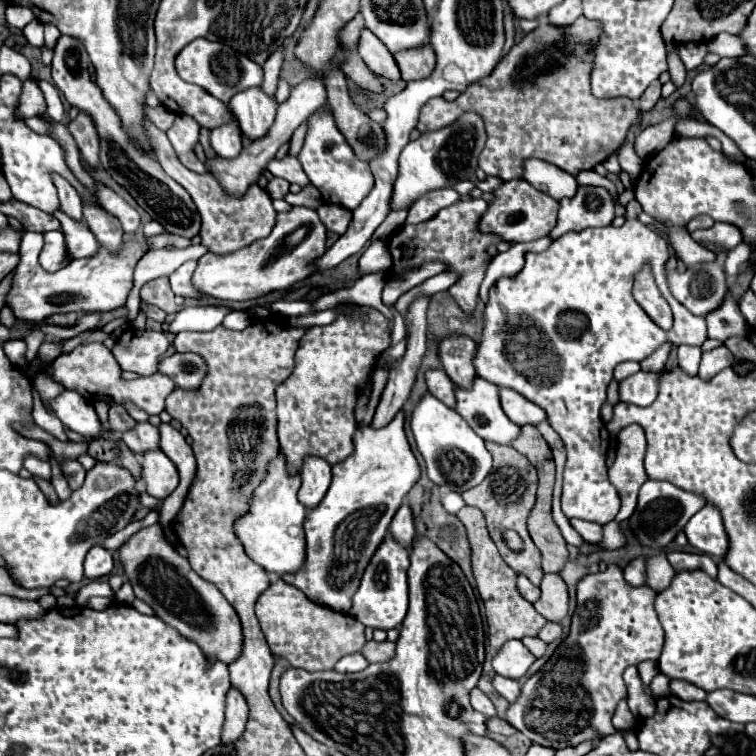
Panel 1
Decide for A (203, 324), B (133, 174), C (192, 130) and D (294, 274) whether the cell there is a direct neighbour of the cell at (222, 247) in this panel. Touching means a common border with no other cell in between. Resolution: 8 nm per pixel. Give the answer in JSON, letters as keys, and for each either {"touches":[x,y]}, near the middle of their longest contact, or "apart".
{"A":"apart","B":{"touches":[183,188]},"C":{"touches":[179,159]},"D":{"touches":[248,244]}}

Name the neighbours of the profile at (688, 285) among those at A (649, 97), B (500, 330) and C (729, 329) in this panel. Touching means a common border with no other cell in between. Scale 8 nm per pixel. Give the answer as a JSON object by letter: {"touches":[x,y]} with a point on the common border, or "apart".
{"A":"apart","B":{"touches":[683,304]},"C":{"touches":[719,305]}}

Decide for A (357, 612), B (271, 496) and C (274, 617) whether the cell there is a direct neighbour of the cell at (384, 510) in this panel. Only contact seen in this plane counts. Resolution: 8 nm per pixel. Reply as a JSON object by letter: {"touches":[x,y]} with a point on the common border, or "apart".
{"A":{"touches":[363,572]},"B":{"touches":[305,547]},"C":{"touches":[312,600]}}

